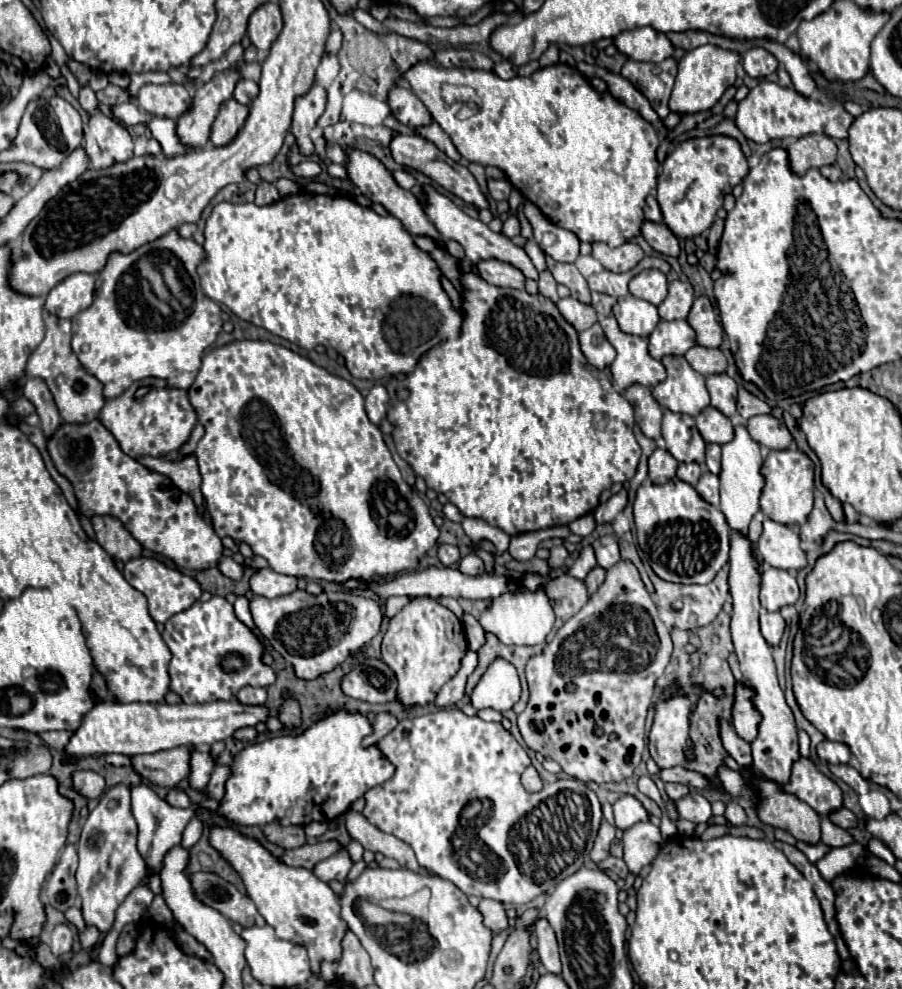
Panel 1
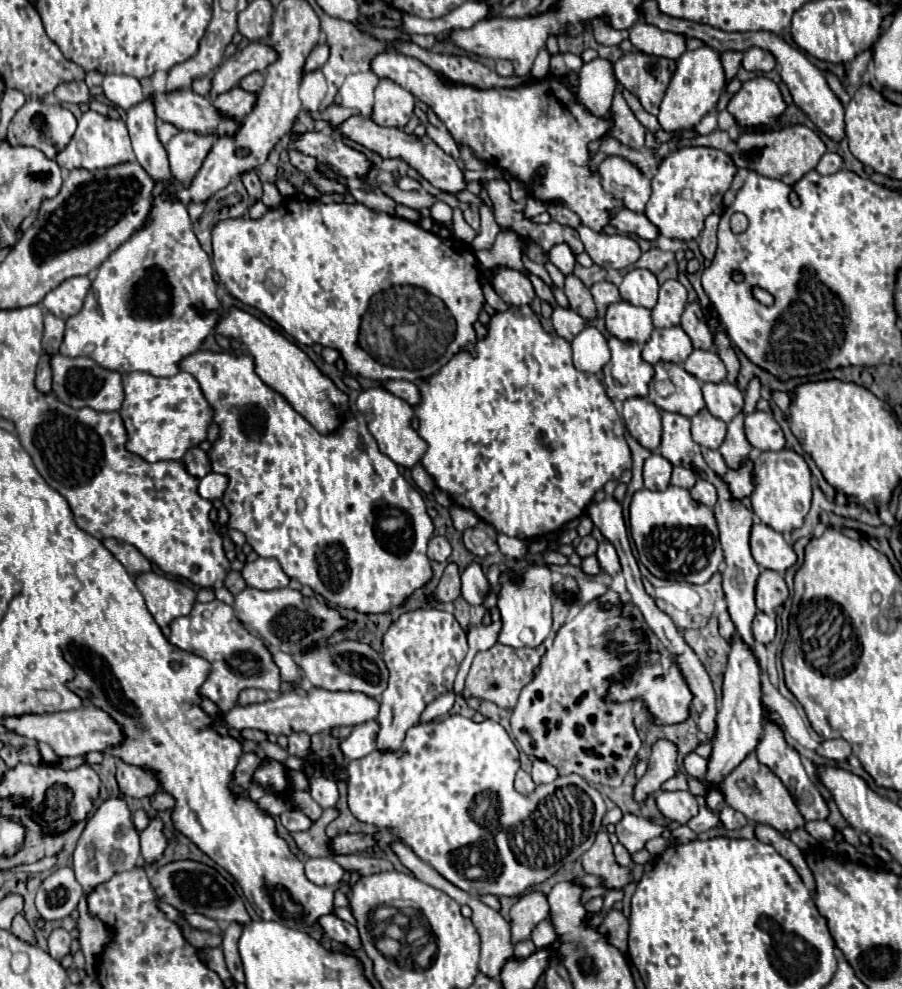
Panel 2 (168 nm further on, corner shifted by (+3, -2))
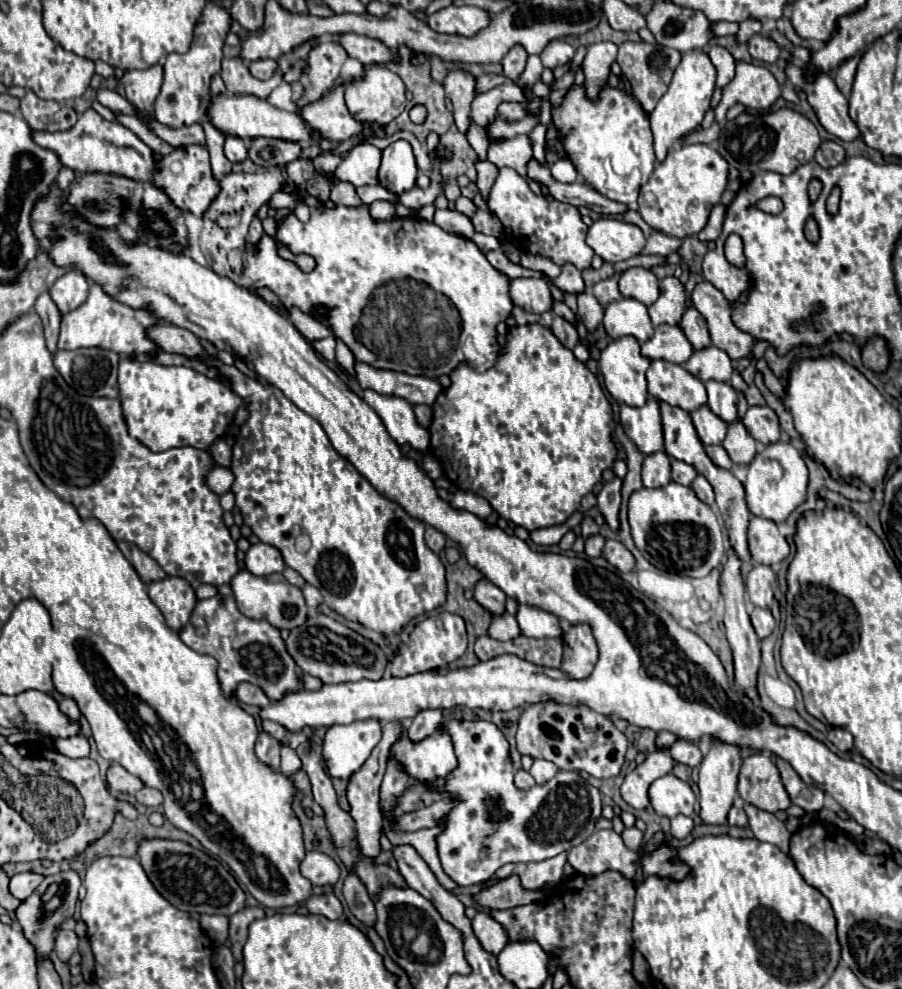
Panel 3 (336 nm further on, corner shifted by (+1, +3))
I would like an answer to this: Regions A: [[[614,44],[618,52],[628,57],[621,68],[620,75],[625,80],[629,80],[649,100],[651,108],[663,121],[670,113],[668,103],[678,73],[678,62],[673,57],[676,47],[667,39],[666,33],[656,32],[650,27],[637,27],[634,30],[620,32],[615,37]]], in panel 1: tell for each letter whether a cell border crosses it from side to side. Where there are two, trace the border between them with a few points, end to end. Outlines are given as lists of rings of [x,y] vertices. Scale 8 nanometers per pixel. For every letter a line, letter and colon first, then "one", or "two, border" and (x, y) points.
A: two, border (672, 57), (666, 57), (660, 62), (628, 59)

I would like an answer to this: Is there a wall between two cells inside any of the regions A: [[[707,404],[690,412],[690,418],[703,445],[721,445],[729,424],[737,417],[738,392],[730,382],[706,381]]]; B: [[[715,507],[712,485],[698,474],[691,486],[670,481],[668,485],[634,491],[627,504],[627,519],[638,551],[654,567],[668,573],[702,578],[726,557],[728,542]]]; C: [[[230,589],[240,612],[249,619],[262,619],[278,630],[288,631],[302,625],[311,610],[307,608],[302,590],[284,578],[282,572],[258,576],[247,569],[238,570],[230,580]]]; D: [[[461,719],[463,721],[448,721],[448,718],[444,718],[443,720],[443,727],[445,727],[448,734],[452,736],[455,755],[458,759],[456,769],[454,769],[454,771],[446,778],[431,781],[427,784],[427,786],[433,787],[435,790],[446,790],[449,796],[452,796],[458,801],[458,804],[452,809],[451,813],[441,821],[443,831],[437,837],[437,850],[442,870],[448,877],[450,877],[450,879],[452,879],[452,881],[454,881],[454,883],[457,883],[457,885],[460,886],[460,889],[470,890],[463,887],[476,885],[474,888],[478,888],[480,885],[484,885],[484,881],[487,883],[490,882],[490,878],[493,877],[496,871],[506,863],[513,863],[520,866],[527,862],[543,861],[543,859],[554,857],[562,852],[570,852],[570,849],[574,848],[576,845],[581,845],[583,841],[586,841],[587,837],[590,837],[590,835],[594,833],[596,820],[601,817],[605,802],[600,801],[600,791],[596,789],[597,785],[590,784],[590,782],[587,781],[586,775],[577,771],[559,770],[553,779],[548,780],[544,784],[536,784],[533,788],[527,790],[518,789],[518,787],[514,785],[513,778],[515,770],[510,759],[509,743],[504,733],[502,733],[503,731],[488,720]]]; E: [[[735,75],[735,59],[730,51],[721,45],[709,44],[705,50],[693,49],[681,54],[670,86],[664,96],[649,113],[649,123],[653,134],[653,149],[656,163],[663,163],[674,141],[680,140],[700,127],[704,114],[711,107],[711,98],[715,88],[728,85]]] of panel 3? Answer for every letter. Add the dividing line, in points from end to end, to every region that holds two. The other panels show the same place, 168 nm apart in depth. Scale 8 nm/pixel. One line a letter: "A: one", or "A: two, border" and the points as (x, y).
A: two, border (707, 404), (715, 414), (728, 424)
B: two, border (691, 486), (694, 494), (700, 500), (713, 507)
C: one
D: one
E: two, border (705, 50), (704, 52), (713, 66), (716, 87)

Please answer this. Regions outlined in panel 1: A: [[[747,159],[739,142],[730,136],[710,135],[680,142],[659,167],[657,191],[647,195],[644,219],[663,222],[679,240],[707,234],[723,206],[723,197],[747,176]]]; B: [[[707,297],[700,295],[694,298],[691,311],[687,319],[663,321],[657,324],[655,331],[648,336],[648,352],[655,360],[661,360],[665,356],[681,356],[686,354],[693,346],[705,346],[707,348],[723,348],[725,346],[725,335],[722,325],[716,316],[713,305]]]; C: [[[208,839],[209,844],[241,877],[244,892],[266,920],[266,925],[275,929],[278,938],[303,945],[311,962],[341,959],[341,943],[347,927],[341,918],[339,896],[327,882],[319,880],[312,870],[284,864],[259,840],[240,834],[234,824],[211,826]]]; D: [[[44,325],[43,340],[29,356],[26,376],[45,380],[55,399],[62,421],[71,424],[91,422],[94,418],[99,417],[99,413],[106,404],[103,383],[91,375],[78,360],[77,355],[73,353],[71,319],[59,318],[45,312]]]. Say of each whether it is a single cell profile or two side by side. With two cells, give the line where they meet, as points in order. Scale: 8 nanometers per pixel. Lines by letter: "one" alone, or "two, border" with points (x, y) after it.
A: two, border (655, 193), (659, 207), (662, 221)
B: two, border (687, 319), (686, 322), (695, 333), (696, 344)
C: one
D: one

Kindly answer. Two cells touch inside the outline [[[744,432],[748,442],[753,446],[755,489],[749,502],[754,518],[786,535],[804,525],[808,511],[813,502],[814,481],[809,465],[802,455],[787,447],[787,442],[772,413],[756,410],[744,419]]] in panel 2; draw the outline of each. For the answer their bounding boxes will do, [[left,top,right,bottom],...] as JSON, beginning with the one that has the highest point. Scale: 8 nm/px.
[[744,410,787,452],[749,446,815,535]]

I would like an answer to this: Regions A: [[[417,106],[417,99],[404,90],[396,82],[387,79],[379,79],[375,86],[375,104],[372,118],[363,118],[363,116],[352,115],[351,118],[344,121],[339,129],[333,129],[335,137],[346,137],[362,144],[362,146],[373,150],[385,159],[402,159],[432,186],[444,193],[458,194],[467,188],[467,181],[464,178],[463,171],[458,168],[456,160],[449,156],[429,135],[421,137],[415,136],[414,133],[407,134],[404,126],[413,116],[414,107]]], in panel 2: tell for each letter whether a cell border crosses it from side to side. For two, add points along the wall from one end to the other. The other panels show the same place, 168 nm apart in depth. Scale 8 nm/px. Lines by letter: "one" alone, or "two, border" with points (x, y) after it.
A: two, border (370, 119), (379, 125), (402, 129)

